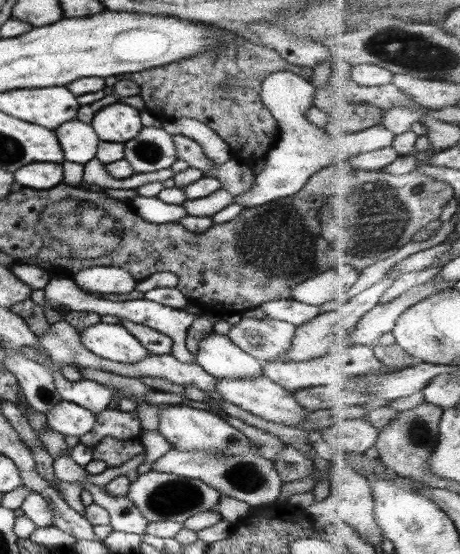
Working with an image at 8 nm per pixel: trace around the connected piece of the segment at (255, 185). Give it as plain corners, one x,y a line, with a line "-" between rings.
281,70
266,75
261,84
259,99
277,124
278,139
264,156
265,166
254,174
251,186
245,192
233,196
232,202
240,204
243,209
248,209
270,200
293,196
308,181
308,178
321,168
331,164
347,164
351,157
363,152
392,147
395,134
382,125
347,136
327,136
322,129
305,120
305,113
319,102
318,96
319,88
311,86
308,80
295,73

